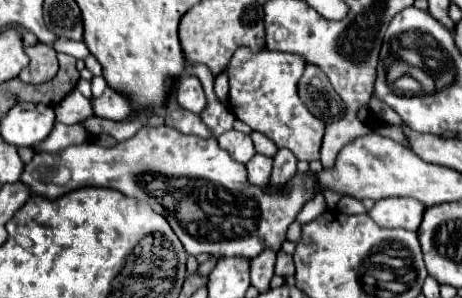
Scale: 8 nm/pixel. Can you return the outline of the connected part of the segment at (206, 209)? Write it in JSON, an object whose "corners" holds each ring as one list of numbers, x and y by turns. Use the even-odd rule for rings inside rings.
{"corners":[[57,123,51,135,37,147,37,151,45,151,35,153,31,163,25,165,21,175,23,185,27,185,33,195,47,199,57,199,85,185,119,189,127,197,149,203,155,213,163,215,189,255,211,253,253,259,265,249,277,253,285,241,287,227,315,193,315,183,309,173,305,177,295,175,291,191,271,193,269,187,251,187,251,183,247,183,245,165,235,163,219,147,215,137,199,139,197,135,183,135,167,125,145,125,135,135,133,143,127,139,111,149,85,143,87,139,91,139,91,135,81,125,69,127],[63,167,69,171,67,181,59,175]]}

